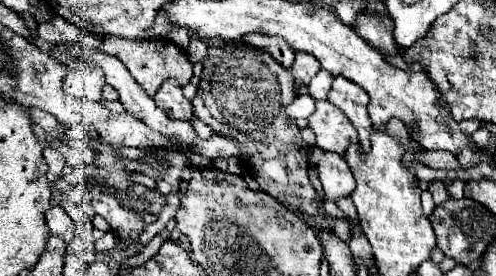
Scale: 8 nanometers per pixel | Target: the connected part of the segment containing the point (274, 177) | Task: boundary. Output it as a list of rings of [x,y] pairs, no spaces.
[[[246,42],[244,48],[236,48],[236,44],[210,48],[202,60],[204,70],[192,100],[194,116],[208,124],[214,134],[238,142],[240,158],[250,168],[262,192],[280,200],[290,212],[308,216],[308,226],[334,232],[320,210],[322,200],[308,178],[308,146],[300,138],[300,128],[286,116],[286,106],[296,98],[292,74],[282,66],[278,70],[270,68],[264,60],[264,52]]]

